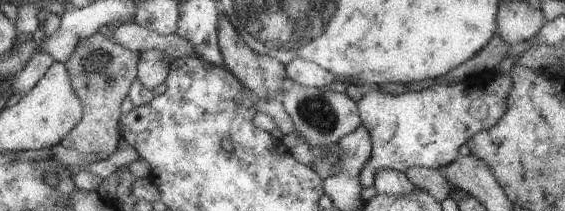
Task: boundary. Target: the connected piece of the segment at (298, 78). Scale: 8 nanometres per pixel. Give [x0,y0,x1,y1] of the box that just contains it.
[284,58,335,89]

